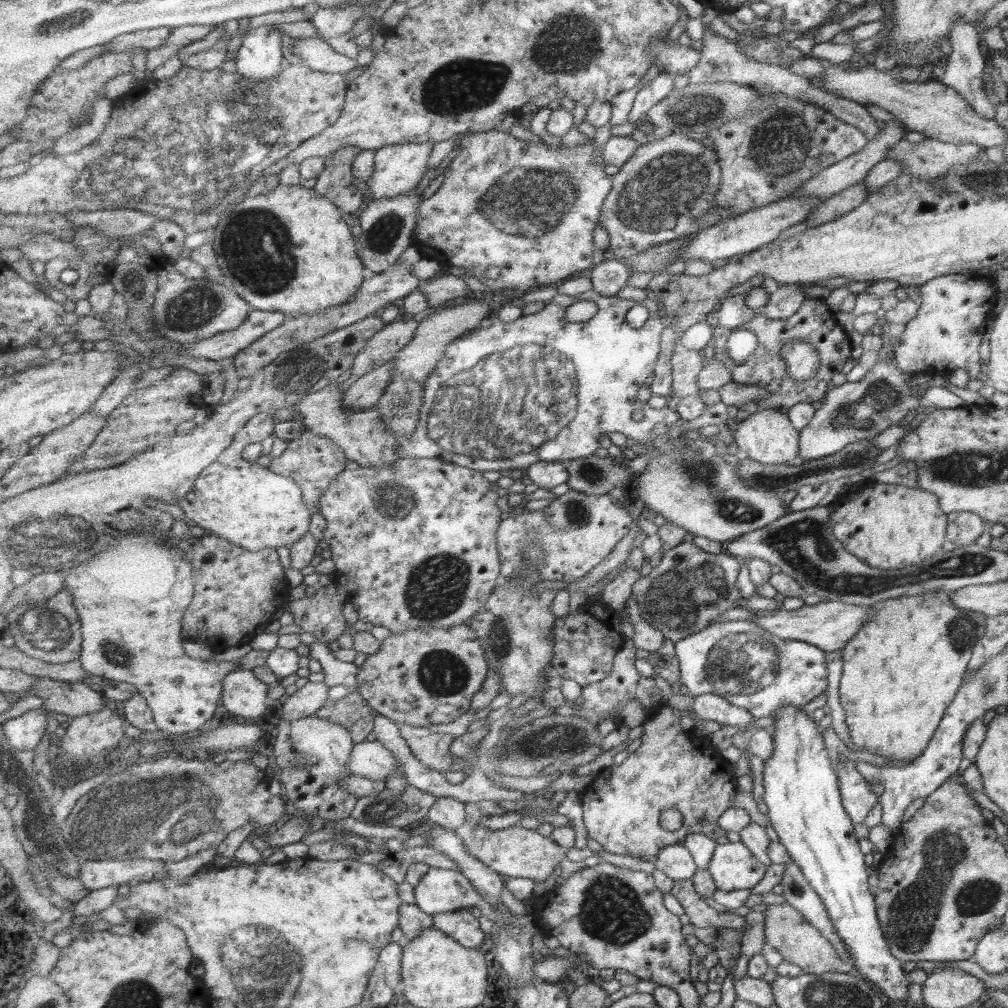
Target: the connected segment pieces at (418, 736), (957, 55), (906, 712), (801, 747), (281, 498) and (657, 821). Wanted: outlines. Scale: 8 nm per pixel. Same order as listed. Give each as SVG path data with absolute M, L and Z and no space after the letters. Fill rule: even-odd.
M398 724L401 735L407 739L413 755L425 766L447 773L452 770L453 754L451 744L455 742L453 734L433 732L429 727L415 727L408 724Z
M955 20L953 26L951 26L951 30L949 30L948 41L951 47L951 53L946 56L946 63L940 83L953 88L969 104L969 108L975 114L978 114L981 118L985 118L985 120L993 119L993 105L987 99L981 83L981 76L987 69L988 60L983 59L981 55L979 40L974 25L969 24L969 22Z
M943 590L881 600L869 607L874 618L862 625L841 649L838 702L854 751L867 751L889 762L908 764L923 753L945 707L957 693L972 649L983 635L985 617L953 608L949 592Z
M787 705L775 710L774 727L769 735L771 735L774 750L772 756L767 761L763 761L762 800L767 806L766 815L771 828L776 832L778 841L785 847L790 860L802 872L807 884L817 893L835 934L839 936L841 944L847 948L853 971L875 984L876 990L884 1000L909 1005L907 988L909 988L910 979L901 968L901 961L889 953L883 933L879 929L874 895L869 892L869 885L867 885L868 873L863 865L865 864L864 855L859 851L858 840L853 834L853 823L843 810L837 777L828 760L828 751L823 746L821 729L799 706Z
M259 413L249 420L233 442L221 456L208 466L195 482L192 490L187 494L187 498L178 501L180 508L185 516L198 526L202 527L207 533L219 535L229 539L232 543L244 546L246 550L255 551L265 548L290 548L295 542L299 542L311 528L311 518L313 511L305 505L303 501L303 489L301 485L291 477L277 474L269 467L263 467L257 461L250 461L243 457L244 448L251 443L257 442L273 434L275 428L275 418L267 413Z
M664 704L643 724L644 735L641 736L642 743L638 750L629 754L620 765L612 765L601 770L595 776L595 780L583 790L581 807L583 810L583 821L586 832L589 837L600 843L605 851L623 856L633 856L633 858L639 858L639 860L655 861L657 854L659 854L661 849L664 849L665 846L685 845L685 838L691 833L697 832L701 835L707 835L707 838L710 838L712 841L719 838L719 836L725 836L726 830L723 830L723 828L717 824L717 819L721 816L721 812L725 812L727 808L731 807L731 798L733 798L733 794L737 792L737 788L735 788L735 776L733 776L733 772L736 772L736 767L734 764L729 764L727 760L723 760L723 758L721 758L719 754L715 754L713 750L709 750L703 742L699 742L697 734L692 733L690 729L683 730L683 726L681 726L682 714L683 712L676 709L674 706ZM671 808L679 810L684 818L683 826L678 831L668 831L661 825L661 814L663 814L663 810L671 810Z

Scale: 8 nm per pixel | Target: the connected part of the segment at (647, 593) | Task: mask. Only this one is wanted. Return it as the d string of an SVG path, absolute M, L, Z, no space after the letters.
M691 541L683 542L667 550L659 565L652 570L645 570L644 575L635 582L633 594L640 609L640 616L645 623L657 628L676 644L707 628L710 623L713 624L719 615L729 614L729 608L733 608L737 600L745 598L745 594L741 594L741 582L737 582L737 578L741 578L741 570L745 570L745 565L746 560L742 558L723 552L713 554L709 549L702 550L701 546L695 546Z

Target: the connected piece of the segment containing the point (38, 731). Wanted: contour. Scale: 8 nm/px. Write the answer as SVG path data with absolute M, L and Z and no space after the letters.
M42 706L3 723L5 736L18 750L36 751L47 736L47 710Z

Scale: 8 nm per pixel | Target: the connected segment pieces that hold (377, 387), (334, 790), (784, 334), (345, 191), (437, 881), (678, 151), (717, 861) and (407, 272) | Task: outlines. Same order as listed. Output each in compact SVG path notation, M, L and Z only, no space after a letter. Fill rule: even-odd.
M395 359L358 378L345 391L343 406L349 410L369 410L375 407L393 380L393 365Z
M316 715L295 722L280 719L273 749L281 769L279 782L295 812L334 822L351 817L360 797L343 790L341 782L351 776L349 764L355 744L347 728Z
M807 298L801 301L801 305L797 308L797 311L793 313L793 315L789 316L787 319L767 319L764 316L757 315L756 317L751 318L749 321L744 322L739 326L739 328L743 330L751 331L756 338L757 346L755 350L747 356L745 361L742 363L735 363L733 359L724 357L724 347L725 340L733 330L729 330L727 328L721 328L720 326L712 327L711 337L713 338L713 359L722 363L723 367L726 367L730 370L731 381L737 382L739 384L745 385L757 385L759 387L763 387L763 389L767 389L767 396L763 398L763 400L757 400L757 402L745 402L745 404L741 404L737 407L737 413L735 414L735 421L739 422L743 421L745 418L748 418L753 414L753 412L759 412L759 410L775 410L775 412L779 412L779 414L783 414L786 416L787 410L789 408L794 407L795 404L805 403L811 404L814 400L821 401L825 392L828 390L831 385L831 376L835 376L835 374L839 374L841 372L841 367L845 364L845 361L850 357L850 352L852 346L849 343L849 338L847 333L845 333L844 329L840 326L837 328L835 326L835 322L833 322L833 318L828 316L828 312L823 312L823 308L825 308L825 301L823 298ZM789 341L807 341L807 343L811 343L813 347L815 347L815 351L817 351L817 355L819 355L819 368L817 368L817 372L815 372L815 376L813 378L809 378L809 380L805 380L802 384L801 382L793 382L787 374L785 374L785 364L783 364L783 360L781 360L781 354L779 351L781 350L781 346L783 343L787 343Z
M349 146L326 157L325 171L317 178L313 188L321 197L335 203L345 213L352 215L369 199L357 188L355 175L352 171L355 157L362 152L357 146Z
M431 867L414 888L416 906L433 916L485 904L476 886L459 870Z
M672 133L667 137L657 140L650 138L643 139L635 154L633 154L630 160L620 168L620 171L613 176L613 181L614 186L609 193L609 197L606 199L599 225L603 225L605 229L609 231L610 249L616 258L631 257L639 252L643 252L643 250L649 250L650 247L655 245L677 240L677 238L681 238L681 236L685 236L685 234L689 234L689 232L697 232L698 219L701 218L702 215L707 214L707 212L711 210L721 210L717 209L718 204L716 204L716 200L713 200L722 182L720 158L713 149L705 148L700 141L692 140L686 136L682 137L681 134Z
M741 843L716 844L707 864L715 887L725 892L750 889L761 880L765 866Z
M393 264L384 272L372 274L362 285L361 291L353 298L351 302L343 306L335 306L329 310L321 310L313 314L301 314L301 316L287 316L285 322L279 328L265 334L259 338L249 348L240 350L233 358L233 365L236 373L245 377L252 378L257 371L264 369L265 366L273 363L279 355L293 350L299 345L317 341L317 339L332 333L333 331L345 328L353 323L367 318L371 315L378 315L385 307L393 303L400 303L408 294L413 293L419 286L420 281L413 277L413 265Z

